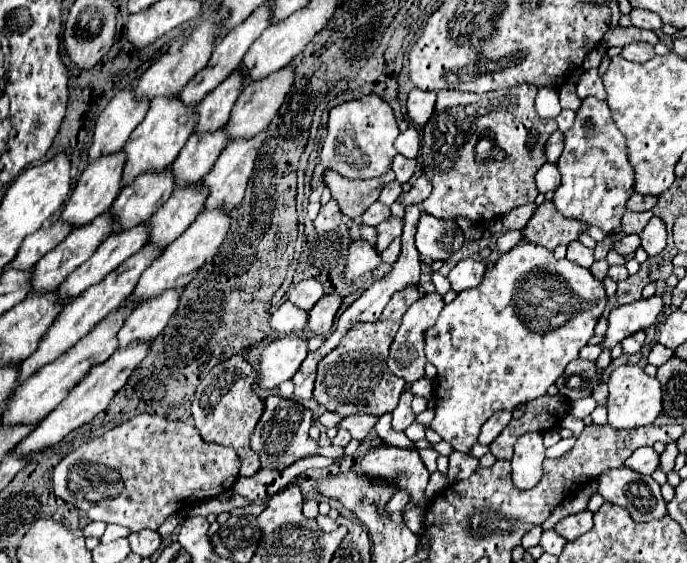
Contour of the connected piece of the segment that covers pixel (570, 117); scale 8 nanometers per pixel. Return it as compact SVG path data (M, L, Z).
M562 110L558 116L556 116L556 122L558 122L558 130L560 132L568 132L574 124L574 112L572 110Z

